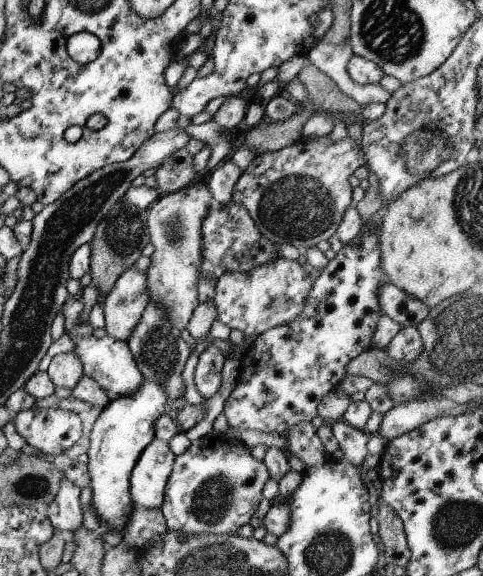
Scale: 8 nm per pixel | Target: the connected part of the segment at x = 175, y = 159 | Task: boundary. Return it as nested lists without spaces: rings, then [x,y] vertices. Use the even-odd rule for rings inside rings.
[[[179,149],[157,166],[154,177],[159,195],[177,192],[191,185],[191,180],[197,179],[191,160],[192,156],[185,149]]]

